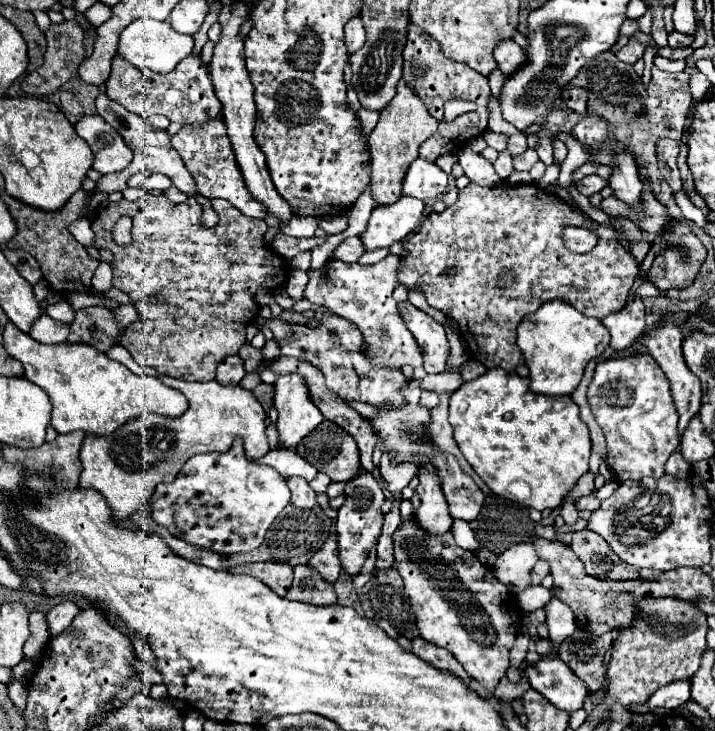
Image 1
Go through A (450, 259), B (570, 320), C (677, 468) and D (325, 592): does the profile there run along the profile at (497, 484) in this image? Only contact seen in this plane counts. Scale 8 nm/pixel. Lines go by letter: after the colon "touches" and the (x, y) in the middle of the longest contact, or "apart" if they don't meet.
A: touches (502, 369)
B: touches (544, 393)
C: apart
D: apart

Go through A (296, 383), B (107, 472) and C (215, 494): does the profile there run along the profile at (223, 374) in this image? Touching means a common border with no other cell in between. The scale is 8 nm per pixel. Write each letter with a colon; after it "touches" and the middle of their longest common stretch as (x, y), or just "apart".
A: apart
B: touches (226, 385)
C: apart

